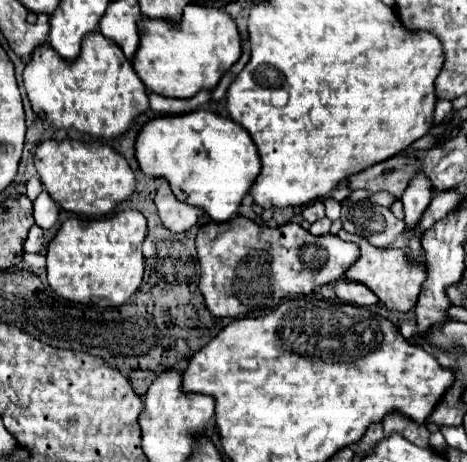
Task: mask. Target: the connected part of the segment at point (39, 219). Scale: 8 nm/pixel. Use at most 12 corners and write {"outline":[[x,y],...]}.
{"outline":[[40,192],[34,200],[34,220],[48,230],[58,220],[58,204]]}

